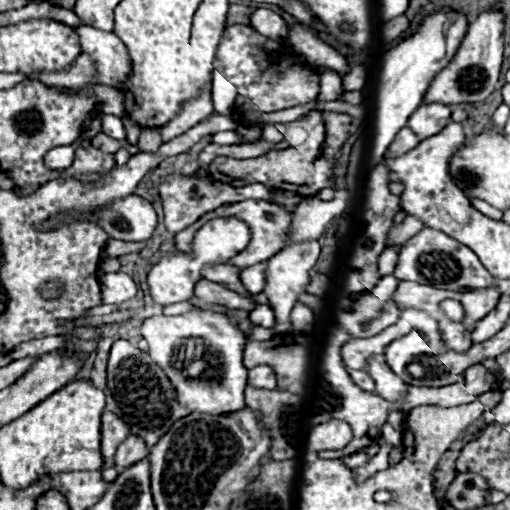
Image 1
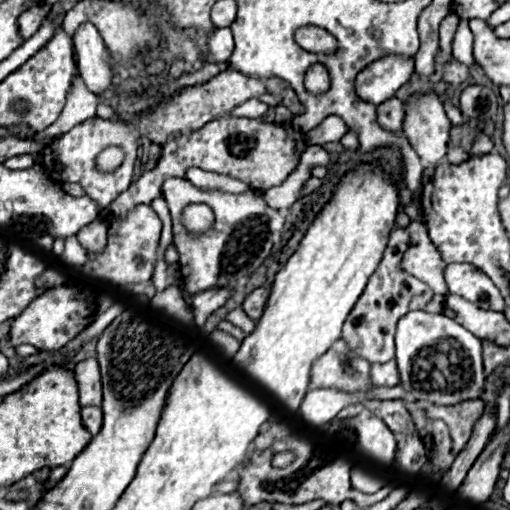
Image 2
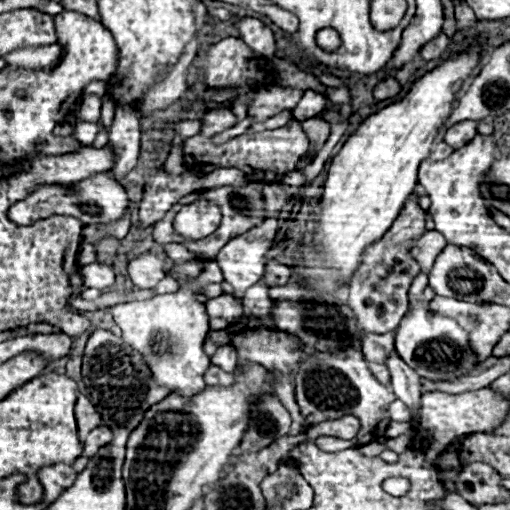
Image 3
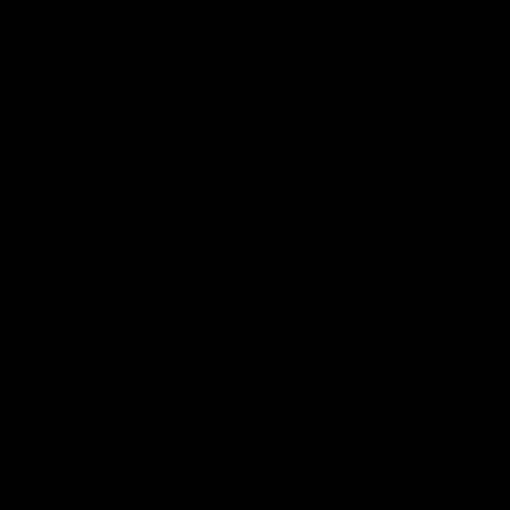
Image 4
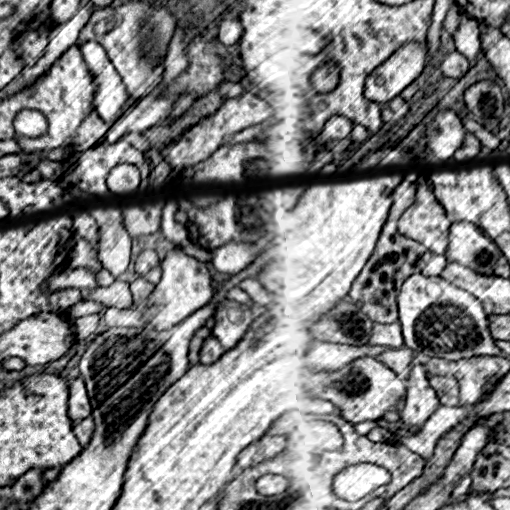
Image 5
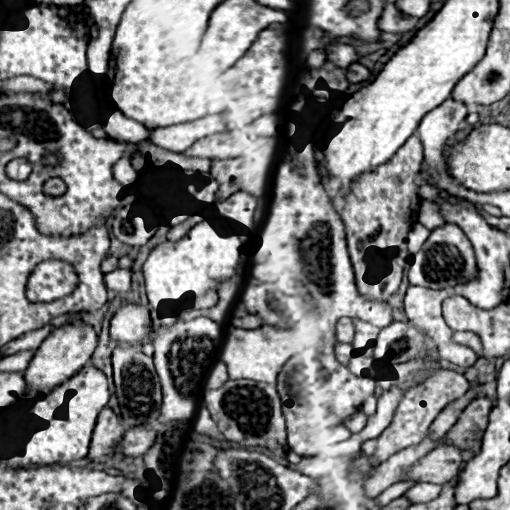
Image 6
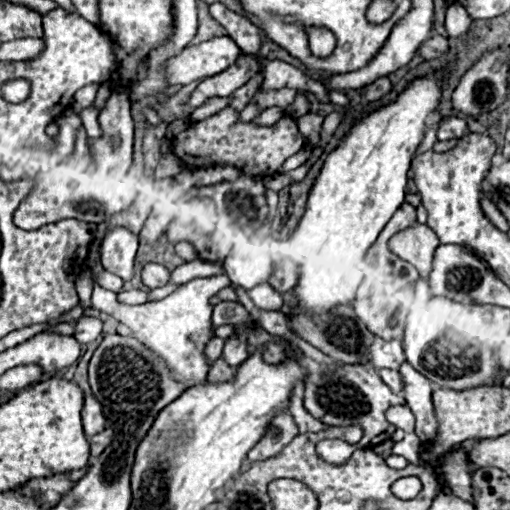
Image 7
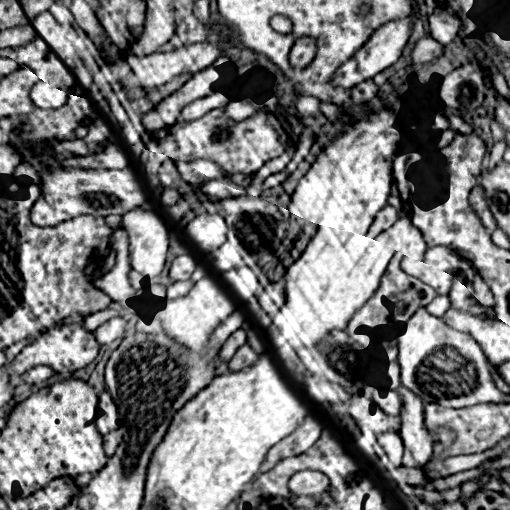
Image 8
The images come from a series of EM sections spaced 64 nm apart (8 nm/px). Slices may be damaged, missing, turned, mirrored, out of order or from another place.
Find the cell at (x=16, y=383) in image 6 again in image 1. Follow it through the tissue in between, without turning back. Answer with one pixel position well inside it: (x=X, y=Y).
(x=5, y=377)

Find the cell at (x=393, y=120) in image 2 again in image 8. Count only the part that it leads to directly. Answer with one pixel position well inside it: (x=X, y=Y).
(x=364, y=93)

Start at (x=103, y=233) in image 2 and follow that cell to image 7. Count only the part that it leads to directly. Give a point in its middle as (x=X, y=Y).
(x=119, y=245)

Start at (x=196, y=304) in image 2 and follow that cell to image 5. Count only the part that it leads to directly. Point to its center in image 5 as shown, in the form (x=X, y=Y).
(x=235, y=258)

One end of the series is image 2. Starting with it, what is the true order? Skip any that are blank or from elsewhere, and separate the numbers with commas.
2, 5, 8, 7, 3, 1, 6

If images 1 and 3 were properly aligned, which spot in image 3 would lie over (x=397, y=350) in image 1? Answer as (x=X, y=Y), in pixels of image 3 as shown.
(x=406, y=340)

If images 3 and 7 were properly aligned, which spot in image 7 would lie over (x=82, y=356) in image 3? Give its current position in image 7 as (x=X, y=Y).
(x=89, y=359)

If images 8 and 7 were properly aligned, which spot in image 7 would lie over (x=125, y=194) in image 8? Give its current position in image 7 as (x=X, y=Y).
(x=102, y=198)

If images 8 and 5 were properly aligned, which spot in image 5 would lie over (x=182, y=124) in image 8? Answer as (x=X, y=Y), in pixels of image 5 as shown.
(x=215, y=159)

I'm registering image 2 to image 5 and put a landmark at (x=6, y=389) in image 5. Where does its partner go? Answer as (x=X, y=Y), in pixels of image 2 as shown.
(x=18, y=381)

